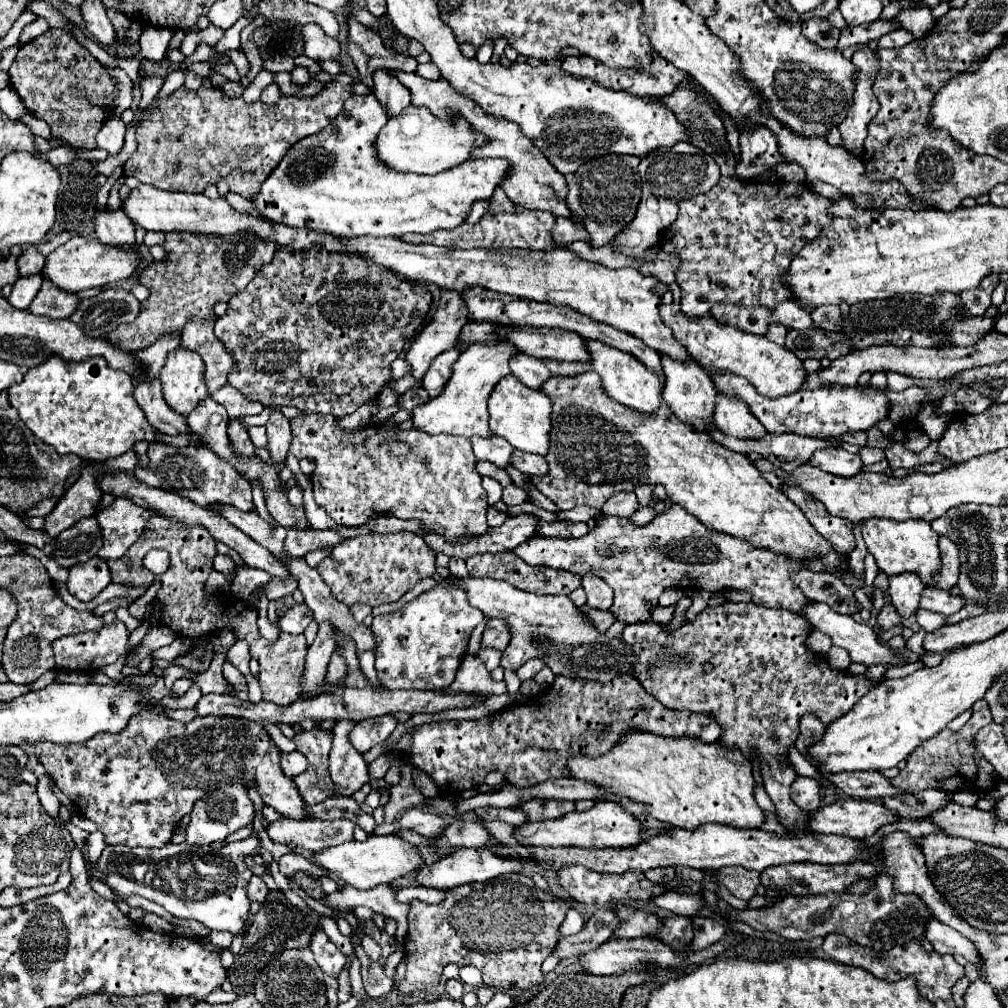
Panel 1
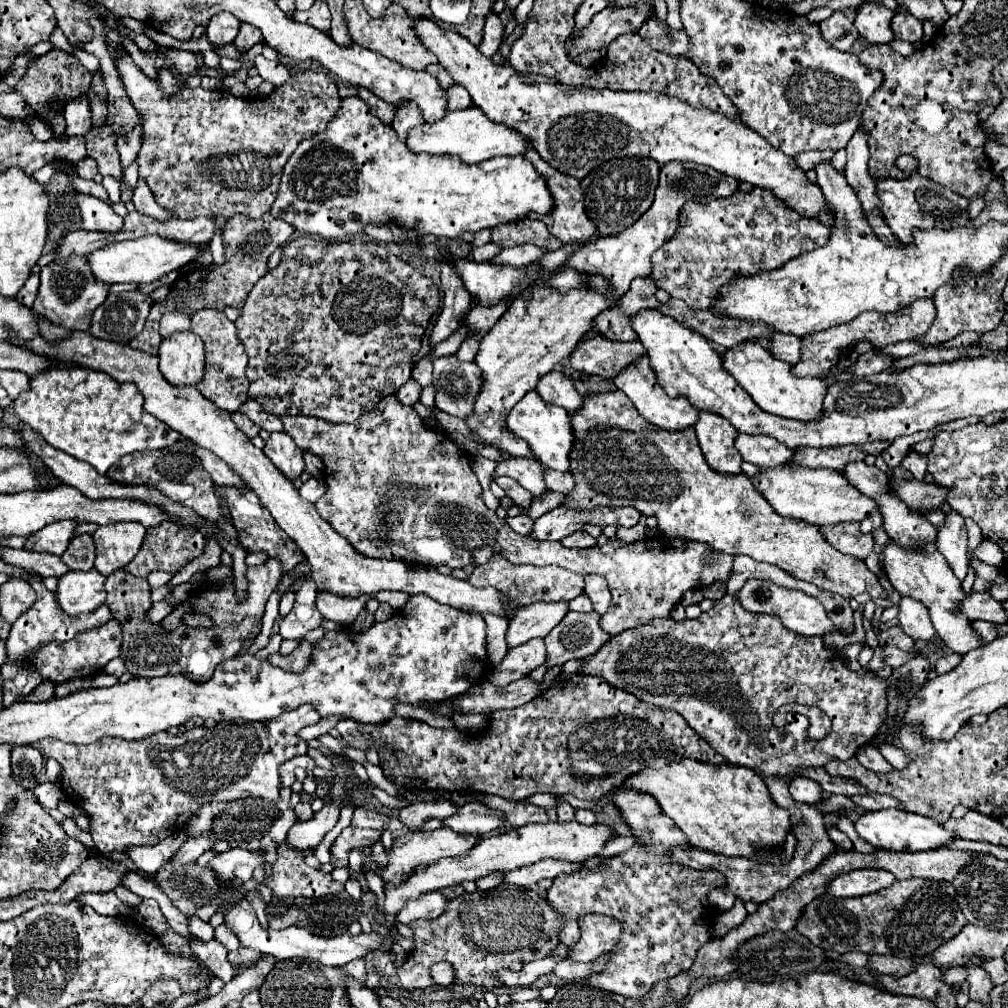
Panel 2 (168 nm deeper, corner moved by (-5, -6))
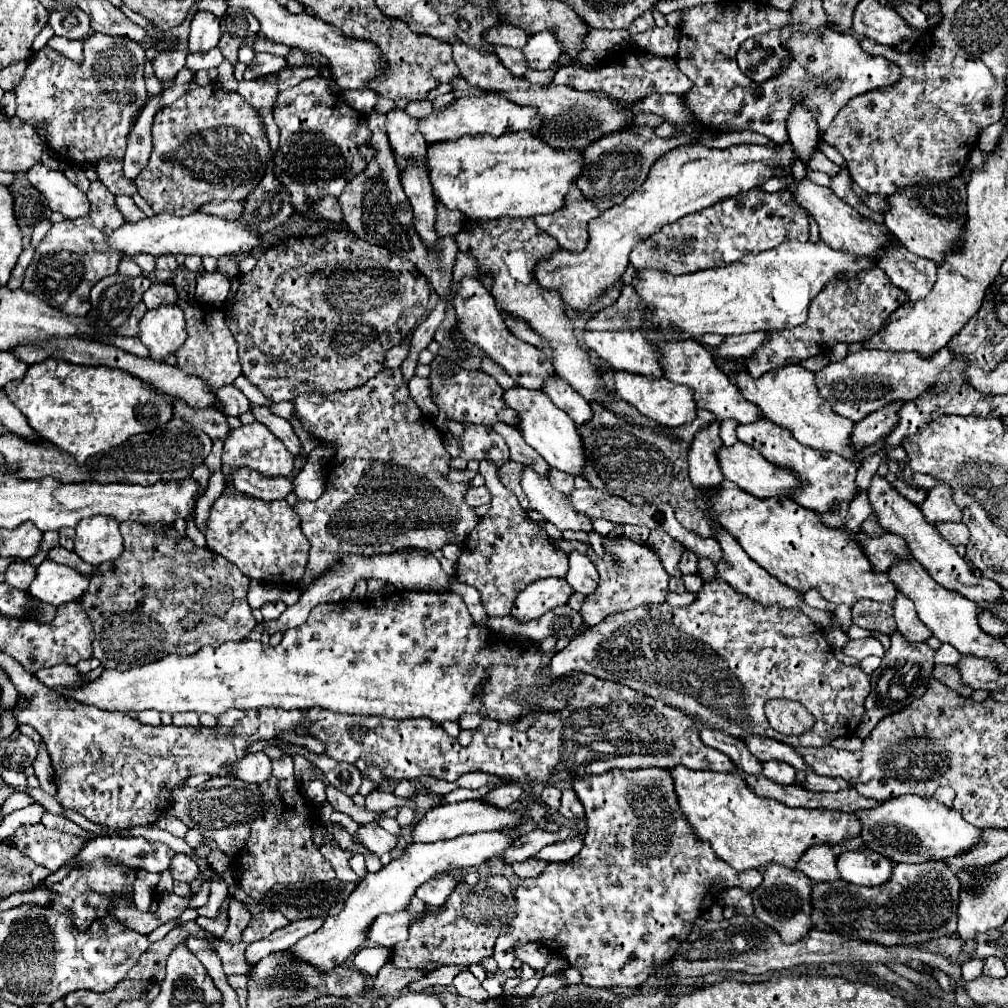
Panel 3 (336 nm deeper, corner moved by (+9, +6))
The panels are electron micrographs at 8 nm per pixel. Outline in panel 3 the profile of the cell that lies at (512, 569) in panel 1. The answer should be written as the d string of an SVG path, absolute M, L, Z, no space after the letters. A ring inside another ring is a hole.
M489 459L479 463L479 473L485 477L485 485L491 491L491 509L481 517L481 523L471 531L461 547L461 557L457 561L455 577L479 591L481 603L491 617L505 617L511 611L513 599L533 581L547 577L565 577L567 575L567 555L553 551L549 547L549 537L545 531L539 531L537 525L521 509L517 497L501 485L497 479L497 465Z

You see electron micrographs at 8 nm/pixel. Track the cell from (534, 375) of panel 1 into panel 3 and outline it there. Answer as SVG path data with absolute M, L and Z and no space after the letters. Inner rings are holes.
M559 375L547 377L543 387L541 387L541 391L547 393L549 399L559 409L563 409L577 425L581 425L581 423L591 419L593 411L591 411L589 403L577 391L573 391L573 387L569 387L569 383L565 383L565 379L561 379Z

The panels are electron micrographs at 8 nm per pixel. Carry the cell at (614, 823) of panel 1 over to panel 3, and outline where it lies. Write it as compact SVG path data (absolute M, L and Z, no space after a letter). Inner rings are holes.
M517 829L507 831L483 831L473 835L461 835L449 841L435 841L435 843L411 843L403 849L403 853L391 863L383 865L377 873L367 873L355 887L355 891L345 901L343 911L337 917L327 917L325 923L311 935L303 937L295 943L289 951L313 963L319 971L331 971L335 965L341 965L349 955L359 951L365 945L365 931L373 919L381 913L397 913L403 911L405 905L411 901L415 889L429 879L437 877L439 873L453 873L457 869L471 869L479 867L483 861L489 861L493 855L505 853L507 849L515 847L521 835L515 833Z

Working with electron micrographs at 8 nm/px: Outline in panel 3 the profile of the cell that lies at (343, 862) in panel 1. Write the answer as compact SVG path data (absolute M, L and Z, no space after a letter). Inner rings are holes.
M461 801L461 803L449 803L433 807L425 813L425 817L413 825L413 843L433 843L443 839L455 839L459 835L477 833L477 831L503 831L505 827L517 827L521 813L511 813L503 809L495 809L483 801Z

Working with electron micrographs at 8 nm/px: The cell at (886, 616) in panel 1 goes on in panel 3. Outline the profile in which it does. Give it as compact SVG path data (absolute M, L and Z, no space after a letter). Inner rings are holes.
M899 631L891 635L891 647L885 651L881 659L881 667L871 673L871 693L865 699L865 715L857 729L859 739L867 739L871 729L883 717L891 715L893 711L901 711L901 707L907 707L913 699L917 699L917 695L923 695L927 681L931 679L933 665L935 665L933 653L935 651L925 643L913 643L913 641L903 639Z

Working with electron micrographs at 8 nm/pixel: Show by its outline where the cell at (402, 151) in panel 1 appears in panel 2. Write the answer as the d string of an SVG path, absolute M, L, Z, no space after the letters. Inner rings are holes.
M467 107L463 111L453 111L439 119L437 123L423 123L409 131L407 147L413 153L431 153L431 155L459 155L465 163L481 163L499 155L523 155L525 147L531 141L519 131L491 121L479 107Z

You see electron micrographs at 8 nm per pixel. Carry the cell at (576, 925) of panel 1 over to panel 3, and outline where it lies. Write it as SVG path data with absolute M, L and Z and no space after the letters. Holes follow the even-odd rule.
M613 769L601 775L591 775L591 777L583 777L577 779L577 783L573 783L573 791L577 793L579 801L585 807L585 817L587 817L587 833L585 833L585 843L583 849L579 851L577 857L569 859L569 863L549 863L545 867L545 871L535 877L535 879L521 879L519 887L515 889L515 899L517 899L517 917L513 919L513 927L506 933L500 933L497 938L492 957L497 961L501 971L507 972L512 969L515 960L514 942L515 941L537 941L543 943L547 947L551 947L555 953L563 955L571 967L575 967L585 985L591 987L615 987L615 985L623 985L623 987L641 987L645 983L647 977L655 975L657 969L661 965L665 965L679 949L679 945L691 935L691 929L687 929L685 923L695 925L697 915L701 915L703 911L707 911L713 903L715 897L719 895L721 889L725 887L741 887L743 891L753 891L761 881L761 873L757 869L745 869L745 871L737 871L735 867L729 867L729 863L725 863L723 859L719 859L713 849L709 847L709 843L697 839L689 827L689 823L685 823L679 807L677 807L677 799L673 795L673 779L669 779L669 771L667 769L633 769L633 771L621 771L621 769Z

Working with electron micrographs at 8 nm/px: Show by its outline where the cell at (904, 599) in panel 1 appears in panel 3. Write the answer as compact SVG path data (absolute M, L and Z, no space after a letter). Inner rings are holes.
M897 593L895 601L893 601L893 611L895 611L895 621L897 621L897 631L905 639L909 639L909 641L927 641L931 637L931 631L917 617L913 601L909 601L909 597L905 597L903 593Z

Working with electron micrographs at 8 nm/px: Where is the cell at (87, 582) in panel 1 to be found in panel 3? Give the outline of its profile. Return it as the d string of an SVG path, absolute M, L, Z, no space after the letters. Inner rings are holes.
M45 559L37 567L37 575L29 587L29 593L43 603L59 607L63 603L81 599L87 587L89 587L89 577L77 573L77 569Z

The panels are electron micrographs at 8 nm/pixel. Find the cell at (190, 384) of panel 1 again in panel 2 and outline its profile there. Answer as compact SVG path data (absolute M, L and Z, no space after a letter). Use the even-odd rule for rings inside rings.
M179 331L163 337L159 345L159 371L175 385L197 385L203 379L203 341L193 331Z

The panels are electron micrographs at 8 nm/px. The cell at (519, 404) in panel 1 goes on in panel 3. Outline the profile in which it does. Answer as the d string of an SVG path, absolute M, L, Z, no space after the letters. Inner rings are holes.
M519 385L507 389L503 393L503 401L507 407L513 407L519 413L519 423L515 429L523 435L527 445L531 445L547 461L549 467L571 473L571 475L581 475L581 467L583 467L581 437L577 435L577 427L573 419L569 419L565 411L553 405L551 399L543 391L525 389Z

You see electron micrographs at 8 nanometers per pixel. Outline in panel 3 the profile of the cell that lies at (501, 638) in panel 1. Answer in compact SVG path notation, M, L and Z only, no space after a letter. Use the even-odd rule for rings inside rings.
M541 579L525 587L511 609L511 617L517 619L519 623L527 623L533 619L539 619L543 613L551 611L553 607L565 605L573 589L565 579Z

